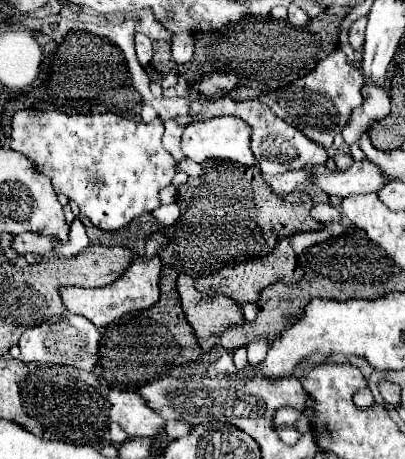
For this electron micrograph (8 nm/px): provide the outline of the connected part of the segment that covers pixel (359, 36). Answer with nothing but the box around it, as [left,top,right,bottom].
[349,17,365,53]

